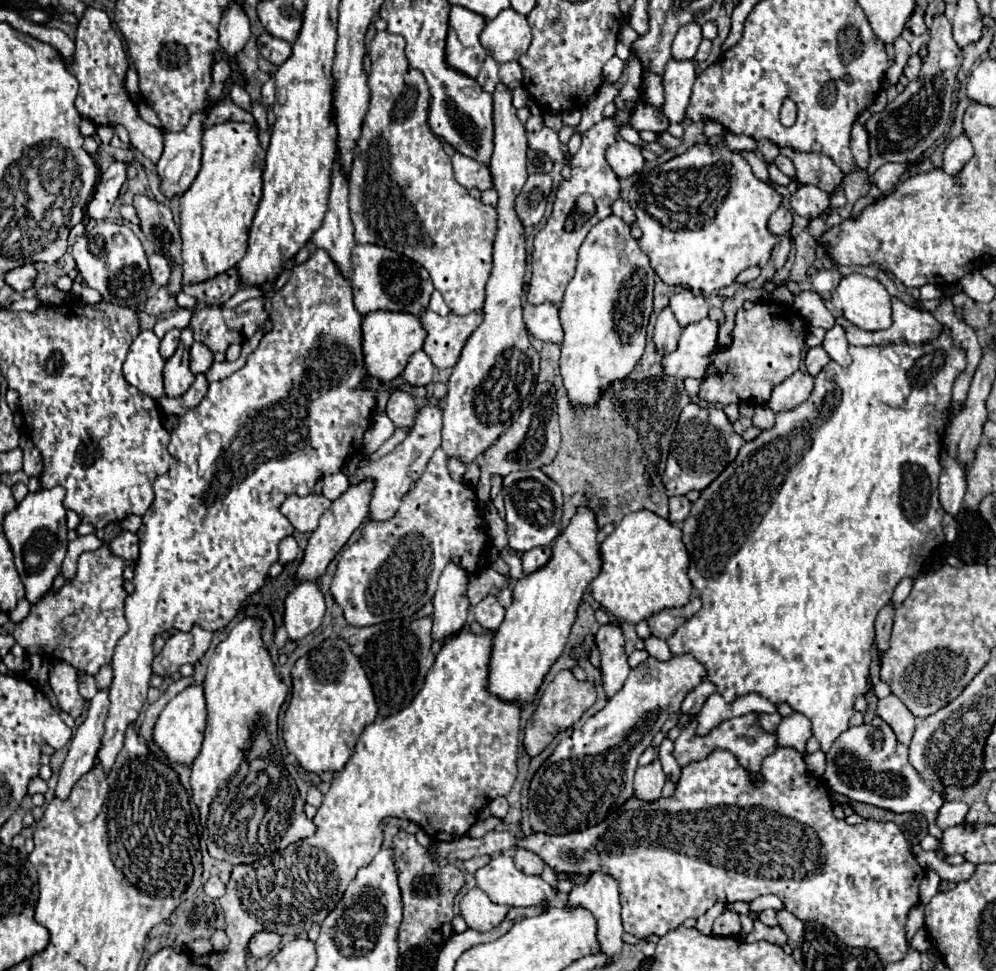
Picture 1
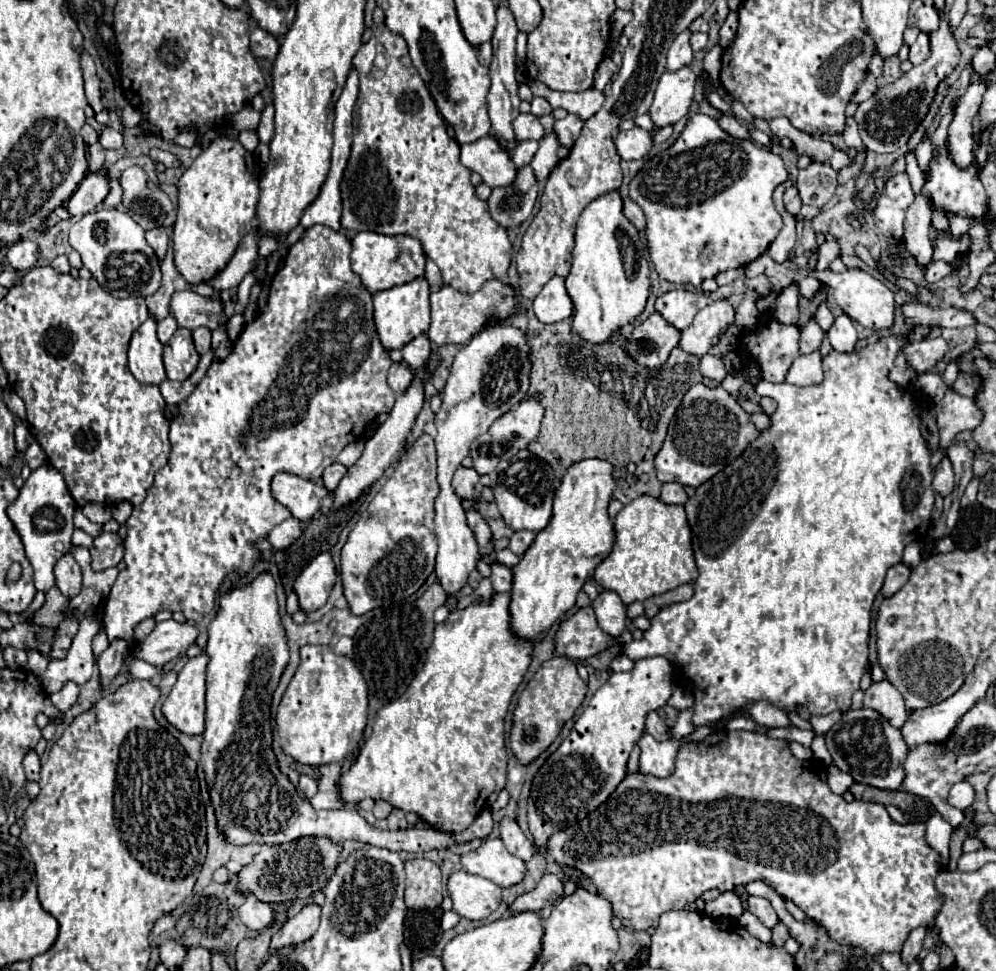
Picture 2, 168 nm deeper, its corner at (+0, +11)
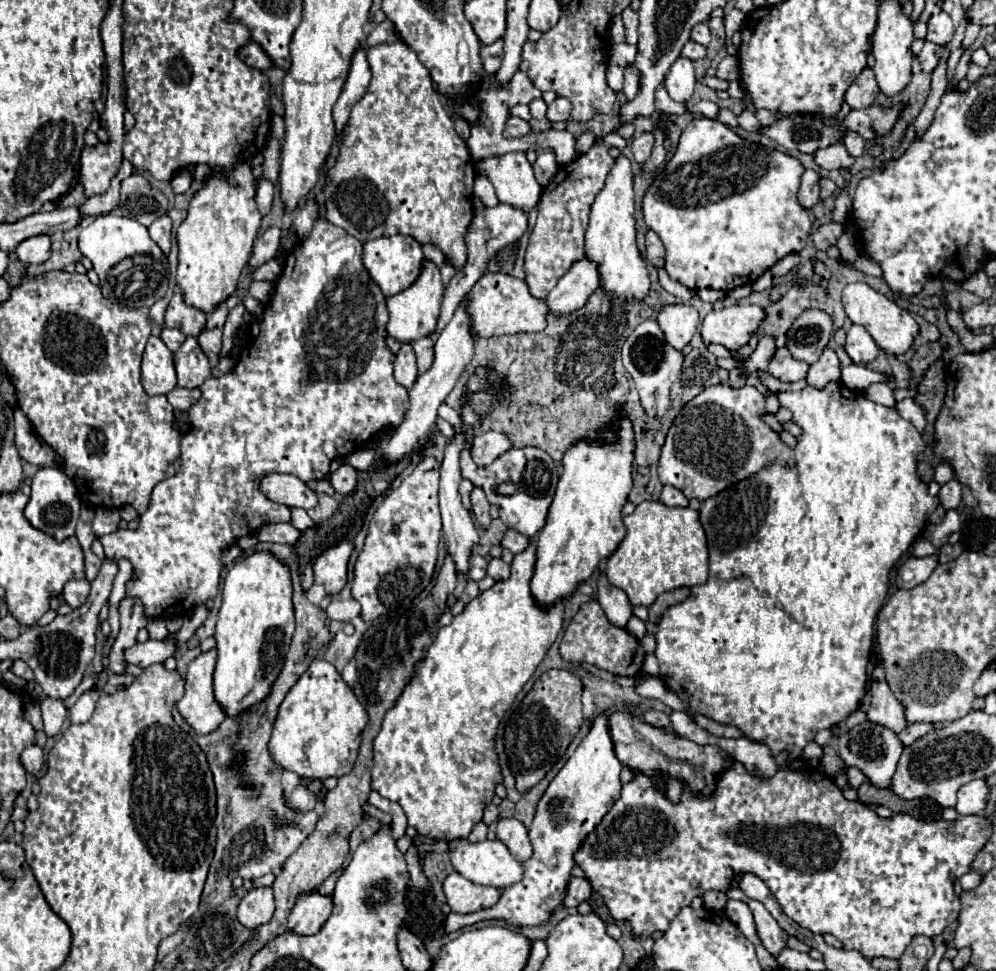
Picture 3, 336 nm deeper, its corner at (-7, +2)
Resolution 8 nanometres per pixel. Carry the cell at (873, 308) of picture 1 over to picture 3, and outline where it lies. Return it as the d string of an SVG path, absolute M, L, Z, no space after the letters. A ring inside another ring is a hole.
M864 282L848 284L844 288L844 294L842 294L842 304L844 304L846 316L854 324L864 326L868 330L868 334L874 338L874 342L888 354L902 354L902 352L906 352L912 346L914 336L918 334L918 324L914 322L914 318L910 316L910 312L906 308L900 308L894 300L886 298L884 294L876 292L874 288L870 288Z

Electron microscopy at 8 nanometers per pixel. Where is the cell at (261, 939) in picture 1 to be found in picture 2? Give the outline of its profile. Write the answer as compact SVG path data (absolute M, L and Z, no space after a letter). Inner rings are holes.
M245 893L245 901L239 907L239 917L249 929L263 931L273 921L273 909L269 903L257 901L257 897L253 897L253 893Z

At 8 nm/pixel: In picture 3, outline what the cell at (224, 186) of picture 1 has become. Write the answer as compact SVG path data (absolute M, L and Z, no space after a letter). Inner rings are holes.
M236 162L222 176L210 176L192 196L188 216L176 234L180 248L176 282L190 306L212 312L224 298L236 292L240 272L248 264L262 222L254 196L256 178L248 162Z

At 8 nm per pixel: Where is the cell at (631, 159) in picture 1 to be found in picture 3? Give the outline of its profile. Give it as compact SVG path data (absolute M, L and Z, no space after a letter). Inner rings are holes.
M644 132L632 140L632 154L634 154L634 160L638 164L644 164L650 158L652 144L654 144L654 138L650 132Z

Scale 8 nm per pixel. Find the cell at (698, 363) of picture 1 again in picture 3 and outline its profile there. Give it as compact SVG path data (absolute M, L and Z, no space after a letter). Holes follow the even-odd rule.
M728 306L712 310L702 322L702 342L706 346L722 344L728 350L738 350L748 344L762 318L764 310L760 306Z

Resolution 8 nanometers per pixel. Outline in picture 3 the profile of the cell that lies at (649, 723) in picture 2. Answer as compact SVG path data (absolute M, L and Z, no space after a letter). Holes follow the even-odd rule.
M648 710L642 718L646 720L646 724L650 724L650 726L654 726L654 728L662 728L662 730L666 730L666 728L670 726L670 718L668 718L664 712Z

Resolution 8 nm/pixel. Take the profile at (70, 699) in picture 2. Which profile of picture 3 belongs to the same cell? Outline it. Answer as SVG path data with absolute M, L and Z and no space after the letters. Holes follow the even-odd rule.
M46 697L40 702L41 715L44 723L43 731L46 736L56 736L60 734L60 728L66 720L68 708L64 706L64 700Z

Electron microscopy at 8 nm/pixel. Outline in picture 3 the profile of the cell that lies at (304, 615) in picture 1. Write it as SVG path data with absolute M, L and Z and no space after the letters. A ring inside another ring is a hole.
M342 542L334 548L328 548L314 562L314 584L324 586L328 596L336 596L346 586L350 552L352 552L352 542Z

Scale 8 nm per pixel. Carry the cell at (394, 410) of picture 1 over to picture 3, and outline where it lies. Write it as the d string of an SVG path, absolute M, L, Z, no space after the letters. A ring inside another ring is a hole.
M402 344L400 354L396 356L396 364L394 364L394 378L400 386L404 386L406 390L410 390L418 378L418 370L416 370L416 358L414 358L414 350L410 344Z

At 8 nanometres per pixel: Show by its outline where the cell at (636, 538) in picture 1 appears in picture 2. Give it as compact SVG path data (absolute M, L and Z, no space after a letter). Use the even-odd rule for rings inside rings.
M641 495L617 513L613 551L595 569L595 581L603 589L615 591L629 605L695 579L697 565L691 549L691 529L681 505L667 505L655 497Z

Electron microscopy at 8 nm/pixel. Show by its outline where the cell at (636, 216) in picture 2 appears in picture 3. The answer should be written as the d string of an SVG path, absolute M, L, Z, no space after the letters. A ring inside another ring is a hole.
M654 230L646 232L646 252L648 252L648 260L654 262L656 268L664 266L664 246Z

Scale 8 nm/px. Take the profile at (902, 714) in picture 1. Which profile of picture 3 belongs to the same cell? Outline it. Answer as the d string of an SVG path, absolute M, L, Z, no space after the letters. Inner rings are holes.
M886 682L872 684L872 706L868 710L868 720L876 722L880 726L886 726L896 734L900 734L908 726L904 706L892 694L892 690L888 688Z

